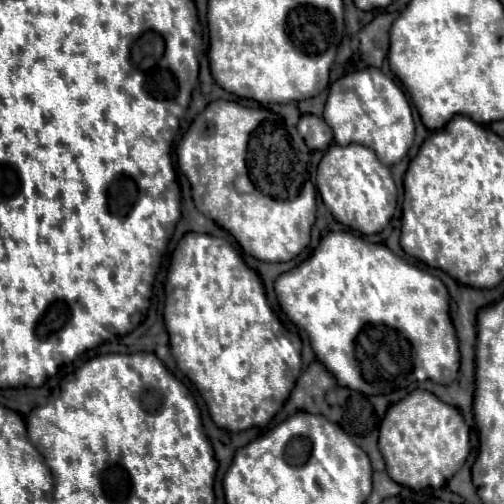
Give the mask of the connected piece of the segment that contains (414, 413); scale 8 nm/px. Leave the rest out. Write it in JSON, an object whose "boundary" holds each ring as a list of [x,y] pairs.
{"boundary":[[[416,389],[386,411],[380,423],[378,447],[386,461],[388,475],[396,483],[410,489],[438,489],[462,469],[470,453],[468,433],[468,425],[456,407],[440,401],[430,391]]]}

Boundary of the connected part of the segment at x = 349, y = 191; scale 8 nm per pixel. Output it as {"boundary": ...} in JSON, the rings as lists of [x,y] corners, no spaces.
{"boundary":[[[332,143],[318,163],[316,185],[328,211],[346,227],[364,235],[380,233],[396,211],[396,187],[390,179],[388,167],[384,167],[376,153],[360,143],[338,145]]]}

